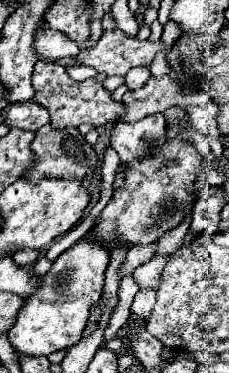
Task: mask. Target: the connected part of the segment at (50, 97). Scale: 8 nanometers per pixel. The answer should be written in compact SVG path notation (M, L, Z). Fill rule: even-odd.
M38 60L32 74L32 86L35 89L35 101L49 111L51 125L55 129L79 127L81 123L99 127L119 121L119 117L125 113L125 105L121 101L113 101L111 93L105 91L101 83L97 83L95 79L73 81L67 73L67 67L59 65L57 61ZM91 105L95 105L95 109L89 109Z

